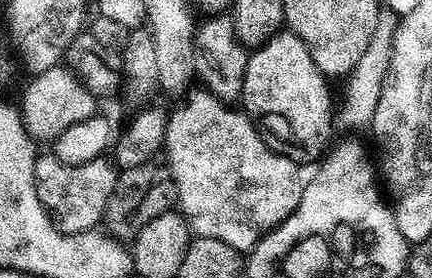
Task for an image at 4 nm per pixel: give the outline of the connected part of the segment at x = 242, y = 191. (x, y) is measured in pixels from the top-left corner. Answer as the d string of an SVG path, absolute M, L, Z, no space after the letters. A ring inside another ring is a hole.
M197 86L194 92L186 91L183 99L174 112L168 113L163 149L163 156L169 159L169 174L177 187L179 211L197 236L219 238L219 242L227 242L237 252L248 253L265 233L282 224L299 206L303 187L303 180L297 177L299 166L291 158L271 150L244 111L228 108L220 95Z

